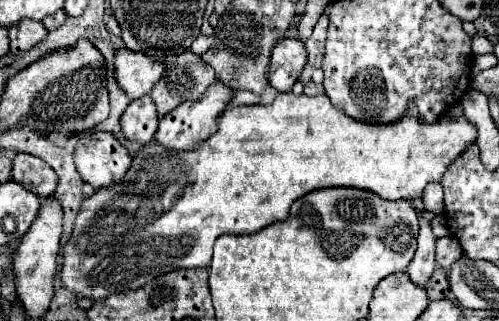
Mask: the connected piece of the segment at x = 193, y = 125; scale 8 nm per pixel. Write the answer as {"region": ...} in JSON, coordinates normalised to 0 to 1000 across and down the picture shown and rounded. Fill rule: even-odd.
{"region":[[[443,246],[431,252],[431,265],[423,265],[423,277],[415,277],[415,290],[399,315],[371,315],[367,327],[359,327],[343,352],[335,352],[319,377],[311,439],[335,464],[355,464],[355,470],[391,464],[399,445],[415,439],[415,427],[423,427],[431,414],[439,352],[447,352],[455,340],[455,321],[463,315],[467,296],[471,296],[471,283],[455,277],[455,265],[443,259]]]}

